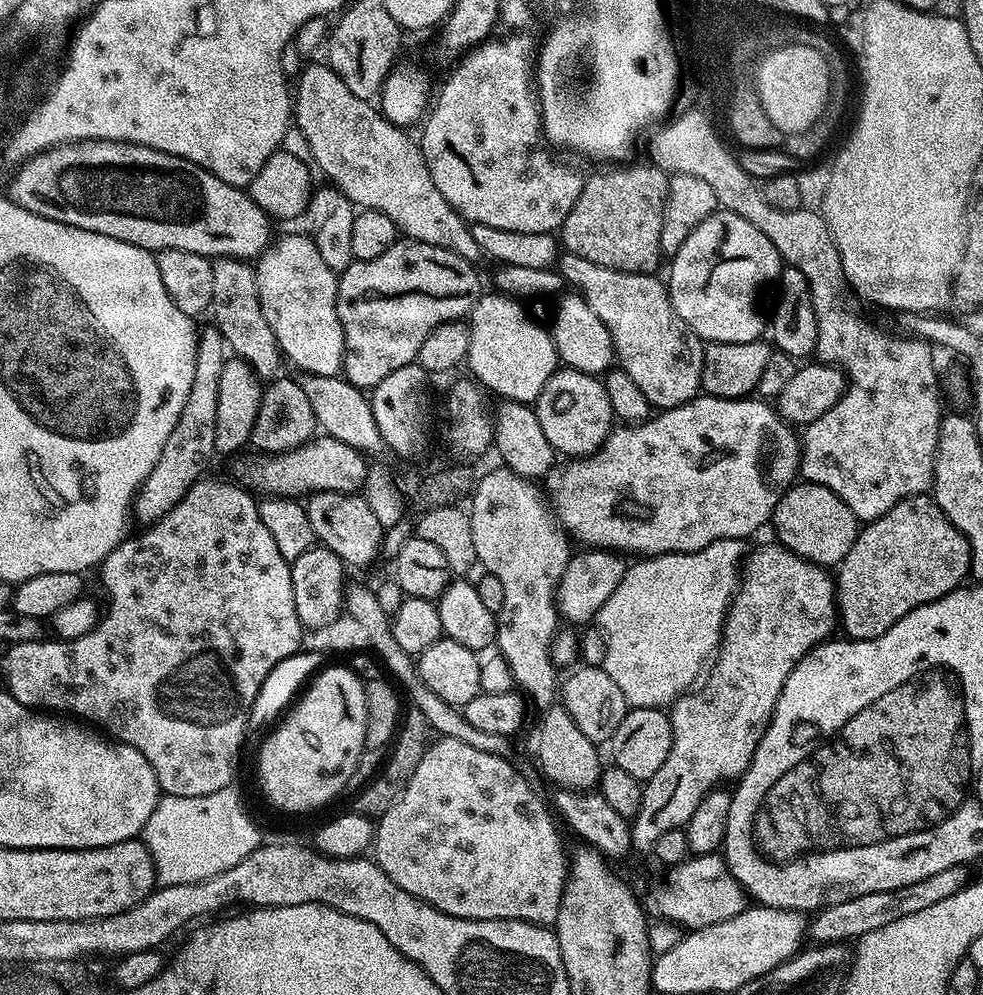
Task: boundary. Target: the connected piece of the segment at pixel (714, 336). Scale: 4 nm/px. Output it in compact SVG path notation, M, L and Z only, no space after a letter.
M718 210L706 218L682 242L676 256L671 257L672 269L666 275L666 287L668 297L682 322L694 330L700 339L705 342L717 344L718 342L754 342L761 339L766 332L766 316L756 309L756 295L760 292L763 284L771 285L780 275L782 261L778 250L774 250L774 242L753 226L746 222L746 218L738 218L738 214Z

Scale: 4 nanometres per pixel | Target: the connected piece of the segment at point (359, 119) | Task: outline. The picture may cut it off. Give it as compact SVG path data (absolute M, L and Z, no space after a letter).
M327 63L312 64L297 78L296 88L294 84L294 124L302 130L302 134L306 134L306 142L310 142L315 167L321 168L332 179L329 181L334 187L353 205L386 214L401 237L426 242L430 246L442 246L442 250L458 254L473 266L481 263L478 242L474 242L469 221L458 215L446 198L438 194L438 186L434 186L434 178L430 178L419 143L413 137L411 140L405 129L391 124L375 103L350 94L350 90L346 90L346 82L342 82Z

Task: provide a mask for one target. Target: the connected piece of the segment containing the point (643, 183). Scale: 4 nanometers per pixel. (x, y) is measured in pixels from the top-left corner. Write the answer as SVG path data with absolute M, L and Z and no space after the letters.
M616 162L611 166L600 166L596 173L584 181L582 194L578 194L578 202L574 202L574 210L566 214L564 224L558 229L559 239L569 252L578 254L578 258L586 258L586 262L594 262L598 266L606 266L615 272L657 271L662 253L662 218L664 207L668 201L669 173L663 172L651 162L632 164L633 162Z

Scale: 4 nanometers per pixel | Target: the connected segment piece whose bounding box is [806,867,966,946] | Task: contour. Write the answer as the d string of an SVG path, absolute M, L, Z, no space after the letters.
M963 867L941 870L939 874L930 874L930 878L922 878L922 882L910 882L910 886L902 886L898 890L878 890L878 894L858 894L858 898L826 906L808 920L807 939L816 946L855 942L860 937L870 934L870 930L878 930L881 926L895 922L897 918L906 918L906 914L915 914L935 906L937 902L950 898L950 894L958 894L958 890L962 890L966 883L964 872Z

